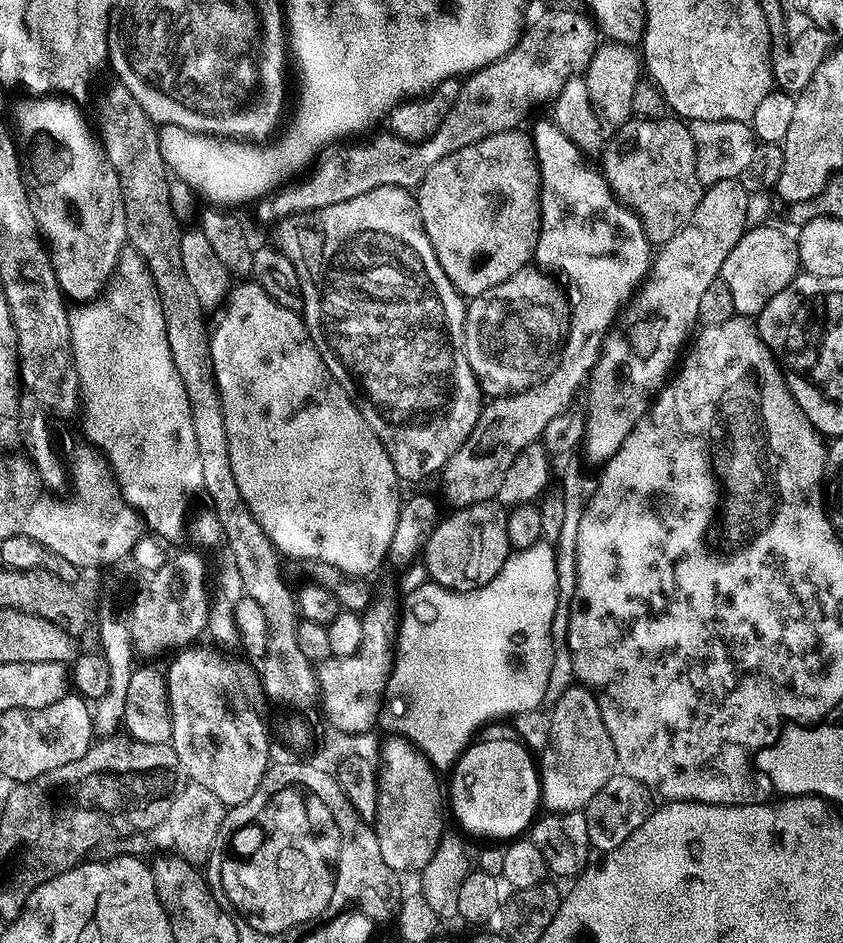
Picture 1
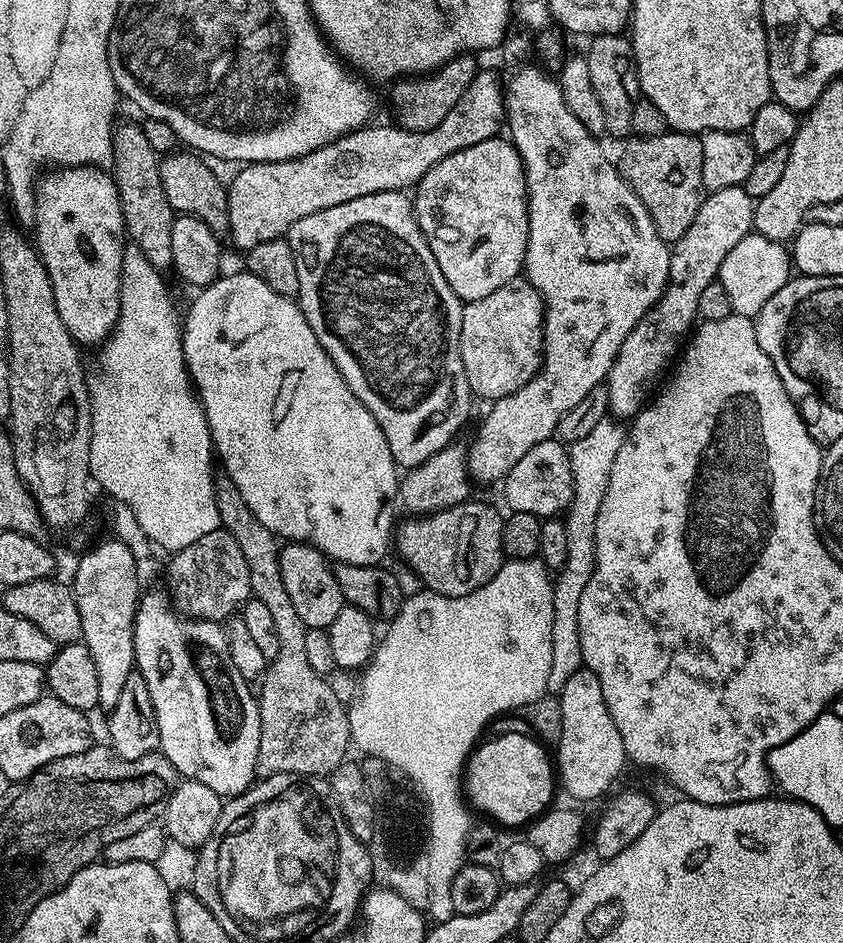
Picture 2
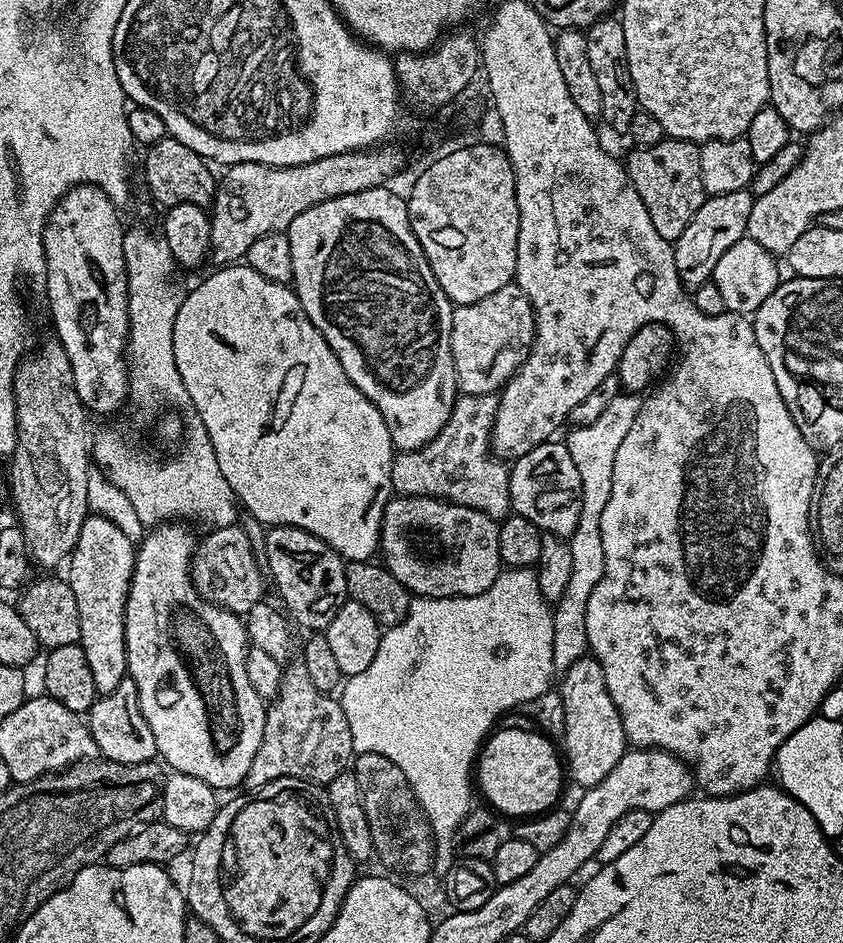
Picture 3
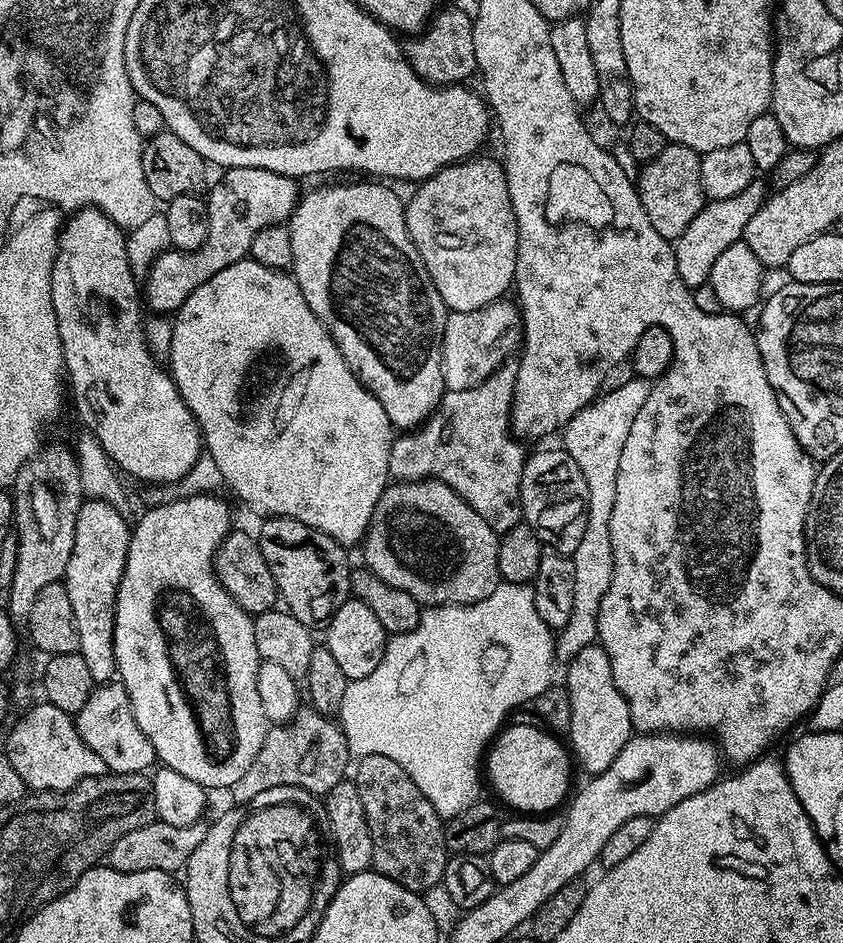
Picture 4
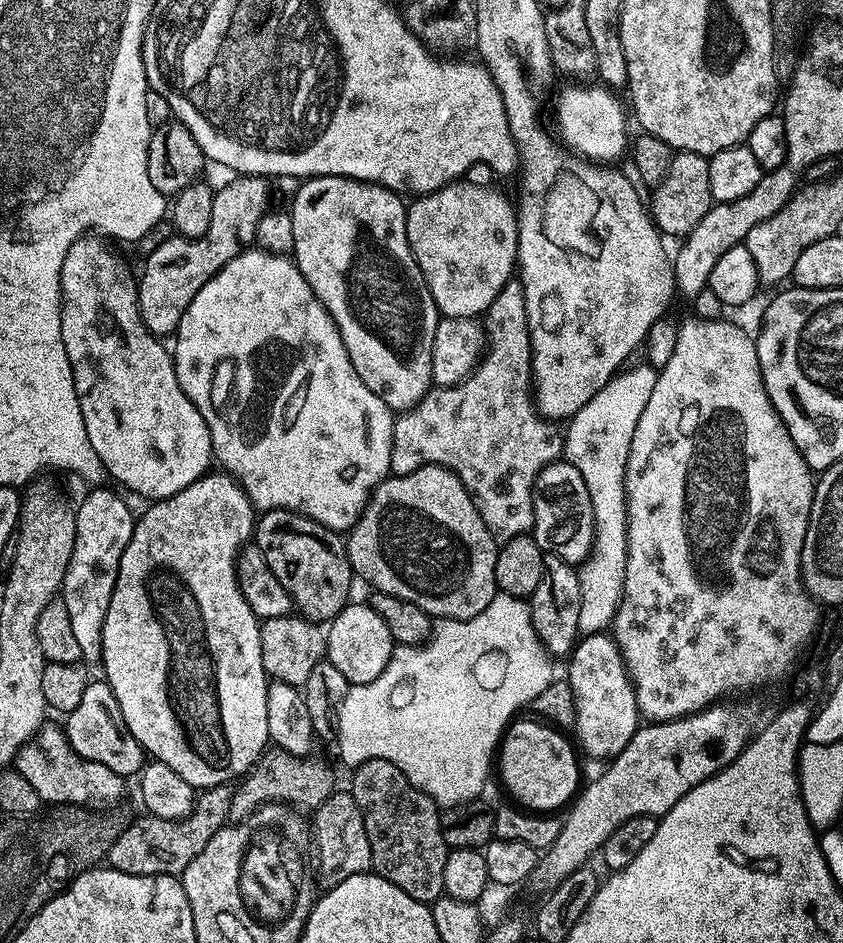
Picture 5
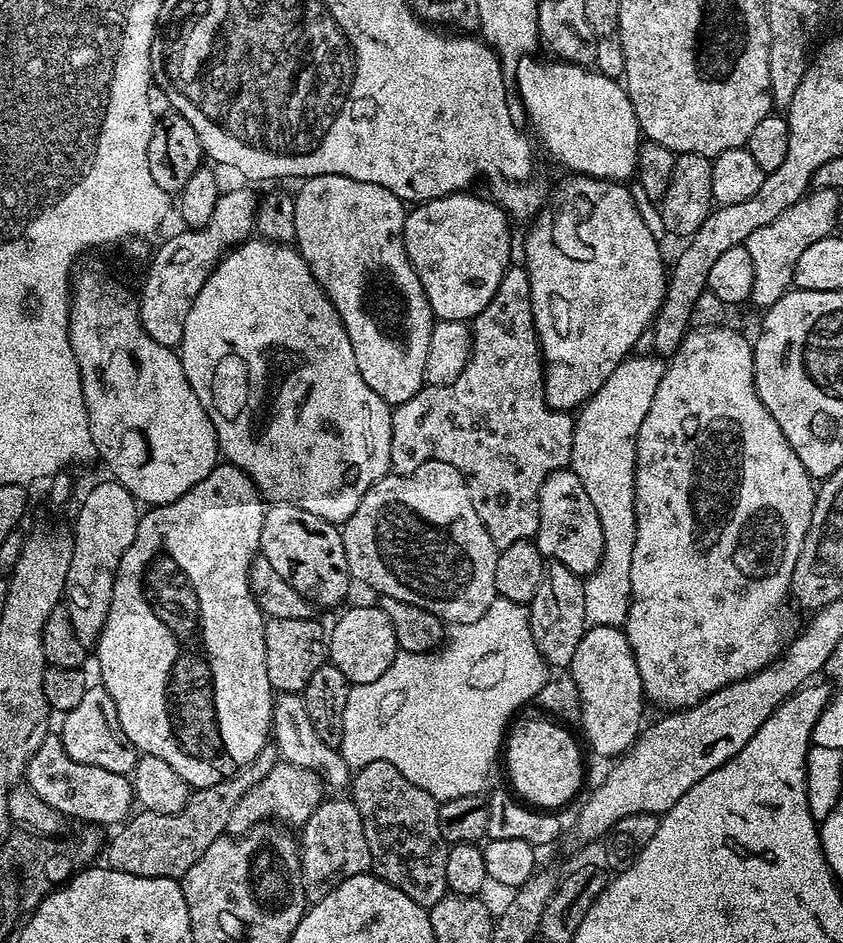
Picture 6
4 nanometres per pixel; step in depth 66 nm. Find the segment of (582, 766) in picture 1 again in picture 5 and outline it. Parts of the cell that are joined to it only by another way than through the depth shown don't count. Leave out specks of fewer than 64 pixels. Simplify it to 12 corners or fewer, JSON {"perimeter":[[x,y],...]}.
{"perimeter":[[611,635],[572,649],[582,752],[611,761],[641,719]]}

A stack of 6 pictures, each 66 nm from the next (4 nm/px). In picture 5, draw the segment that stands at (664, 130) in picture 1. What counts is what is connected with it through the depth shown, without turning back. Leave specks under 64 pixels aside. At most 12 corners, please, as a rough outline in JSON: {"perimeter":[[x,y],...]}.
{"perimeter":[[676,152],[650,215],[683,238],[714,203],[709,157]]}

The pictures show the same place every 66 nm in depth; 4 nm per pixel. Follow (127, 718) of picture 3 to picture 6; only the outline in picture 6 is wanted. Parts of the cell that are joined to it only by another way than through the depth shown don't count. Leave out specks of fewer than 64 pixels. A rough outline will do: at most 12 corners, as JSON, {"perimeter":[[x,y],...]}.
{"perimeter":[[89,686],[63,713],[66,754],[123,776],[138,749],[126,738],[114,698]]}

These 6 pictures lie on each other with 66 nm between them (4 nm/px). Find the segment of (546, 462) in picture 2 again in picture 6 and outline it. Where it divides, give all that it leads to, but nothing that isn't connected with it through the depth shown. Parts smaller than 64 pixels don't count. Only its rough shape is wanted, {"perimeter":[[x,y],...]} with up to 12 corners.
{"perimeter":[[571,470],[538,494],[538,550],[587,577],[604,553],[602,522]]}

